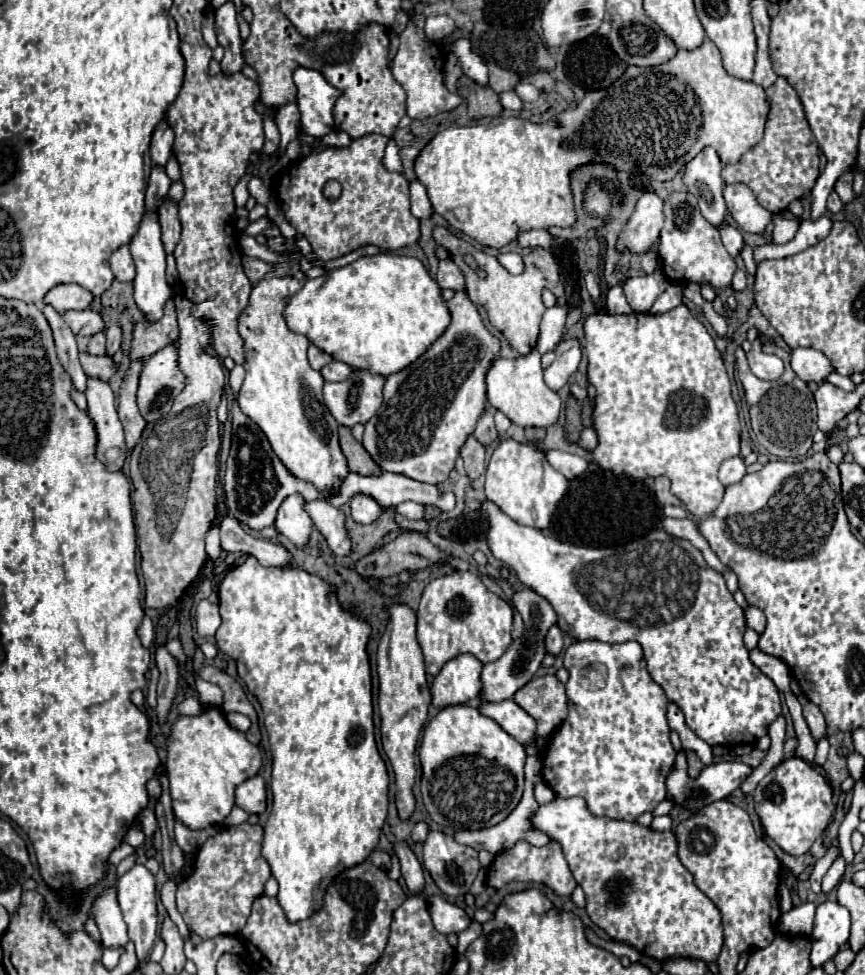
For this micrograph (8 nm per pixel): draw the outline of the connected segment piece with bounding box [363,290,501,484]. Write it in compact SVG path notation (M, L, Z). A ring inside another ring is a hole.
M465 290L455 292L455 296L447 302L447 308L451 312L451 324L425 354L421 354L413 364L409 364L401 372L391 374L387 378L383 390L385 404L377 410L375 418L365 424L363 436L363 448L369 450L371 458L381 470L403 474L407 478L427 484L441 484L449 476L449 472L455 468L455 460L459 458L461 448L475 432L477 420L487 408L485 376L501 350L499 340L485 328L477 306L469 300Z

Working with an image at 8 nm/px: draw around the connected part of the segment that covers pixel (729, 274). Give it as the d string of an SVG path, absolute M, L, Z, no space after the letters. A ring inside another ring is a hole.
M675 192L665 200L665 226L661 230L661 268L673 282L697 282L709 284L713 288L731 286L733 274L737 270L735 260L729 255L723 242L719 228L709 224L697 206L697 198L689 192Z

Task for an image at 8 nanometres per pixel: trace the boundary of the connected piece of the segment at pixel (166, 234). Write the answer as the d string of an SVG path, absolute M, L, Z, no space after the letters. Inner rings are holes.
M167 198L163 202L163 206L159 208L159 224L161 224L161 234L163 234L165 254L173 254L173 250L181 238L181 224L177 218L177 204L169 202Z

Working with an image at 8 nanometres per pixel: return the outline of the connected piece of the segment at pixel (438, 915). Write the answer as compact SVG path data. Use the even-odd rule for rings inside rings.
M431 896L427 902L429 902L429 912L431 912L433 926L441 934L451 934L451 932L459 934L471 924L471 918L465 914L465 910L447 902L445 898Z

